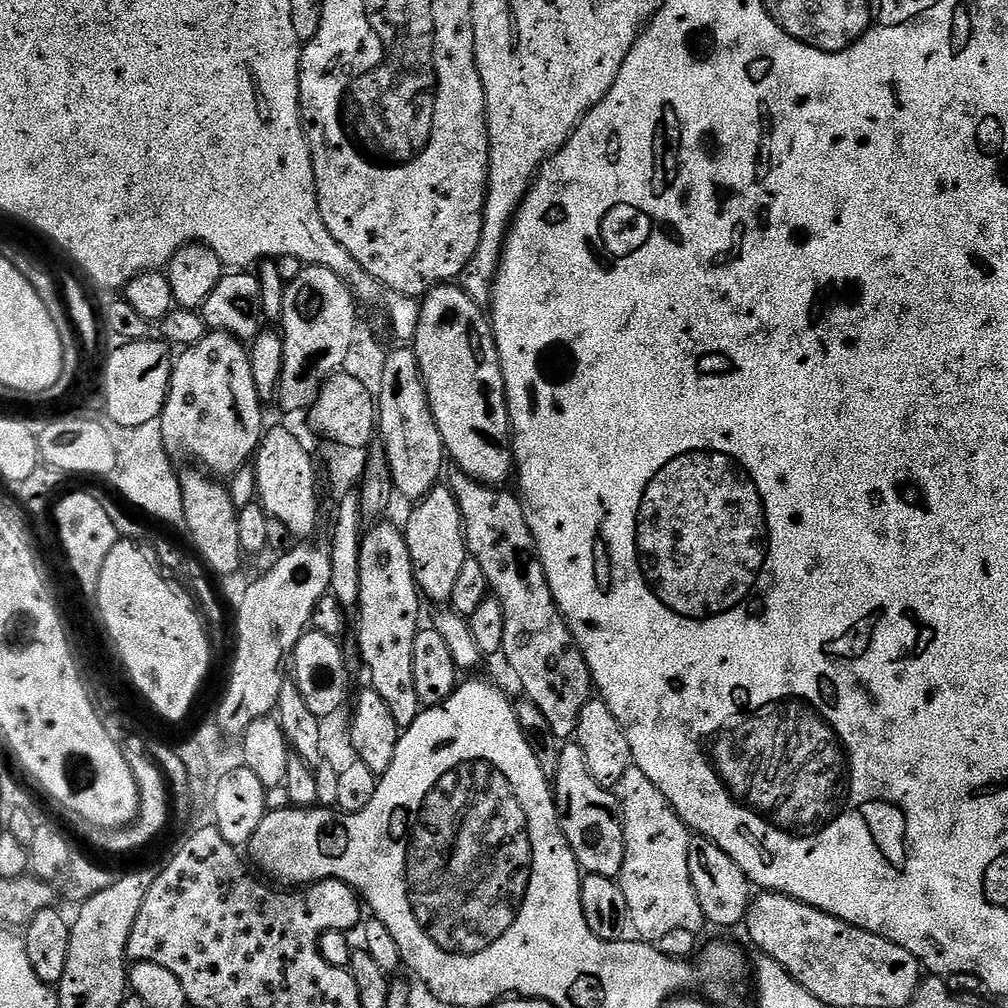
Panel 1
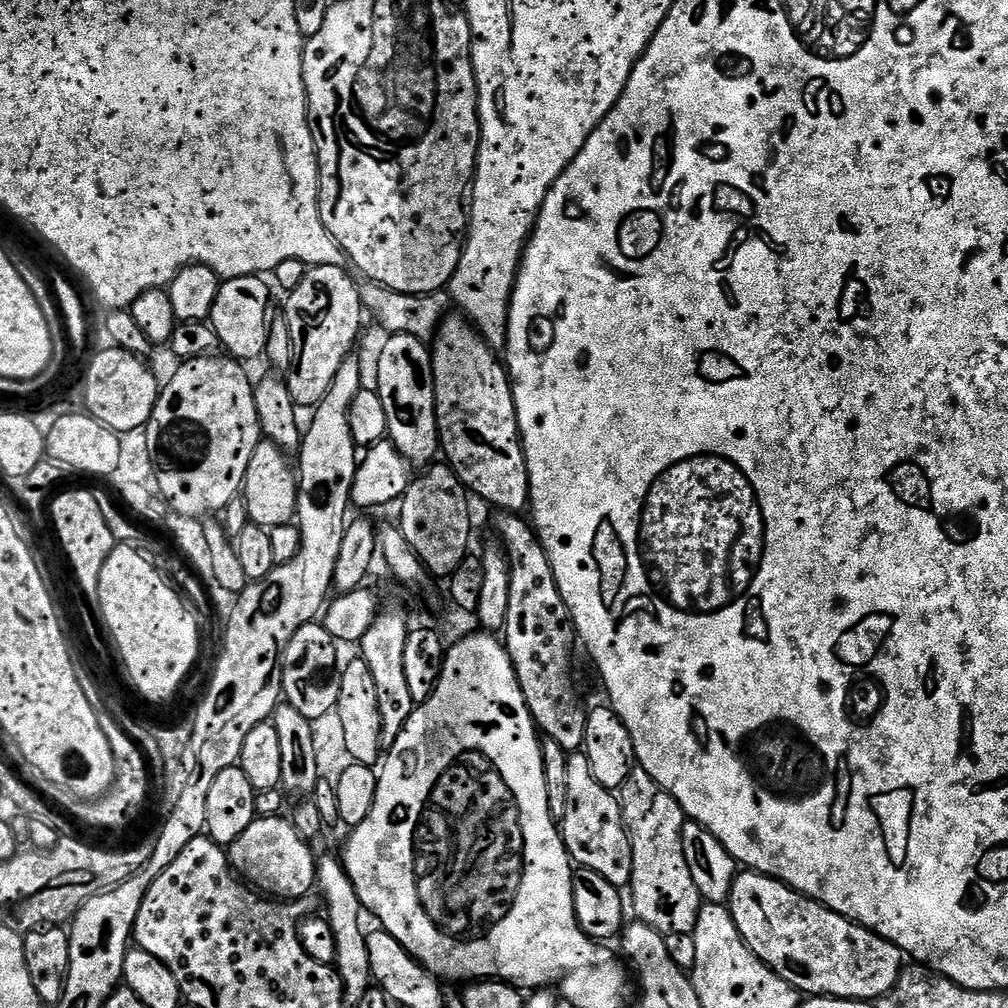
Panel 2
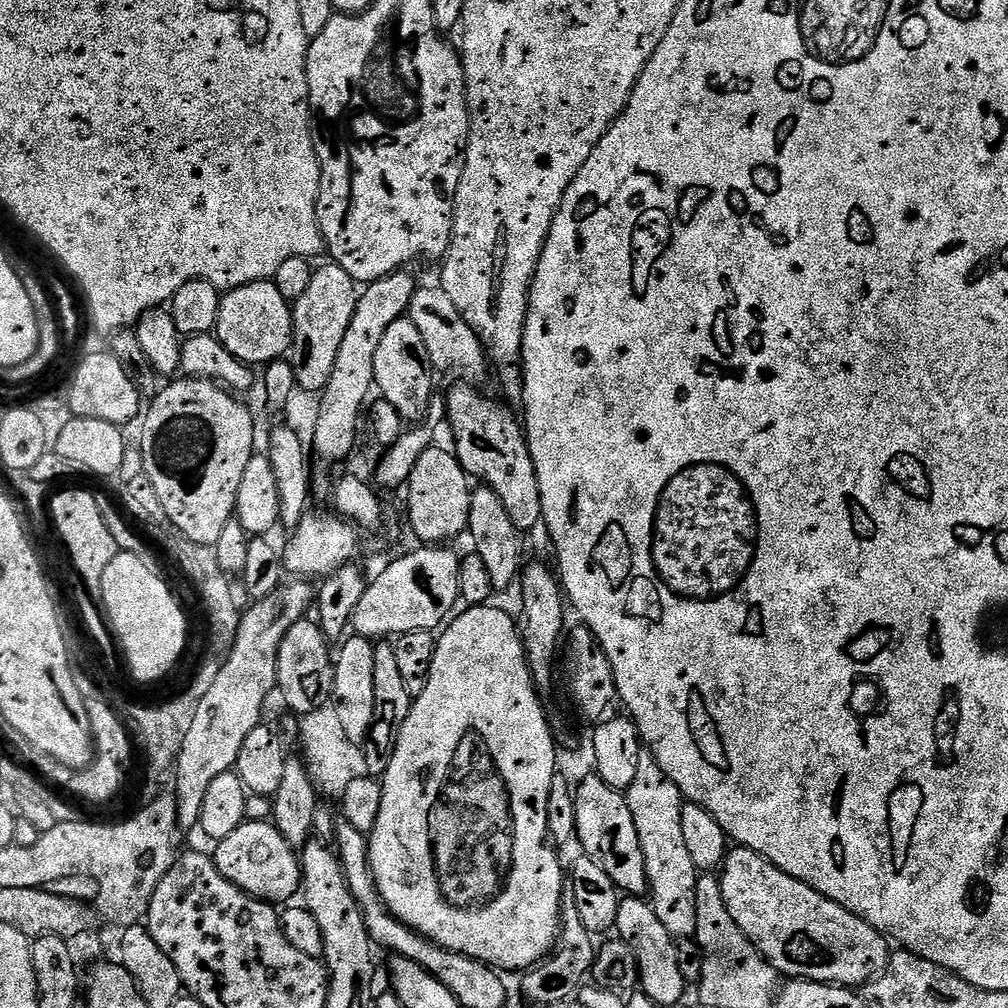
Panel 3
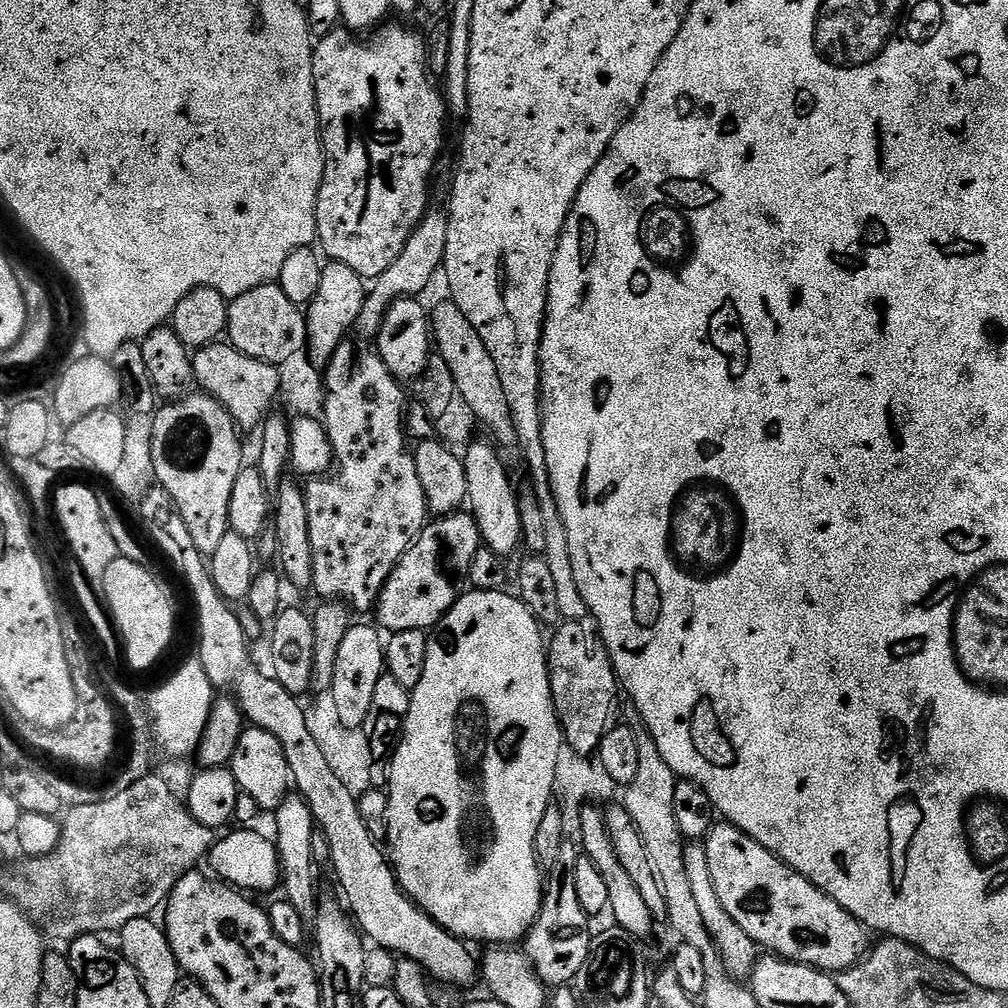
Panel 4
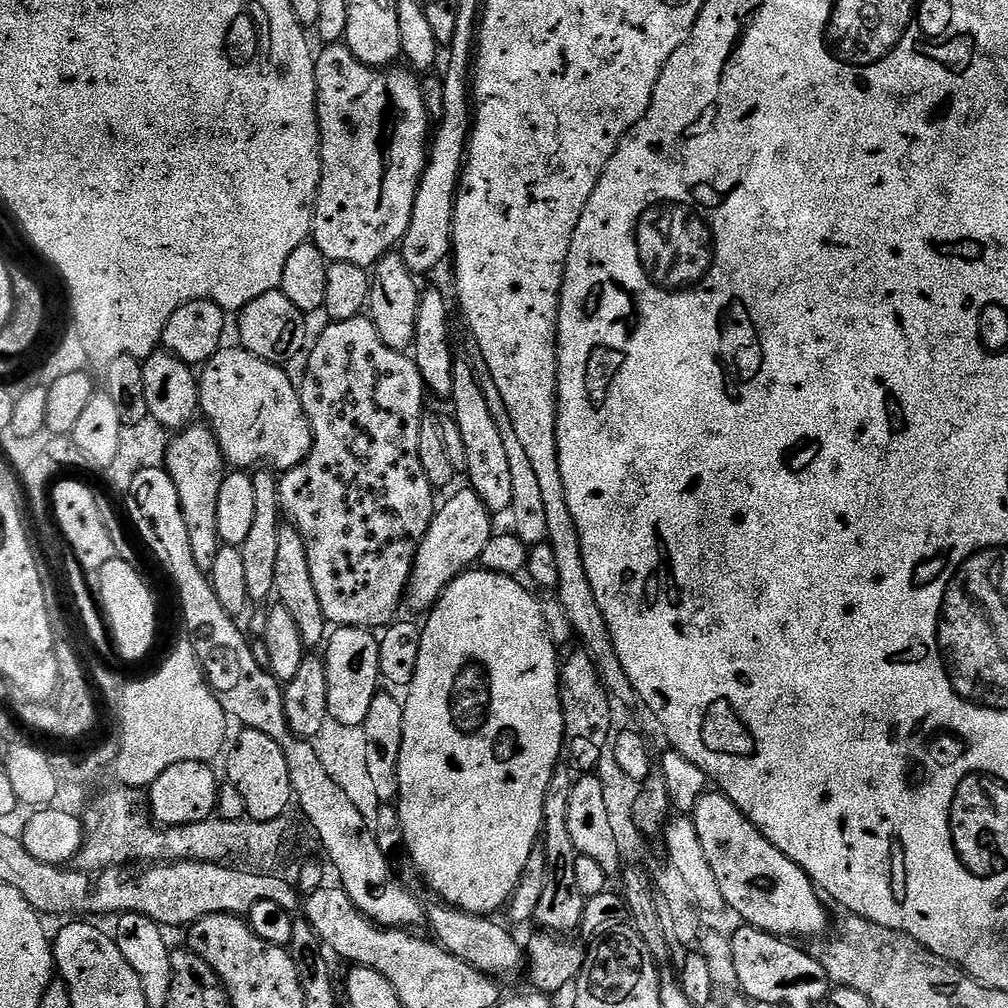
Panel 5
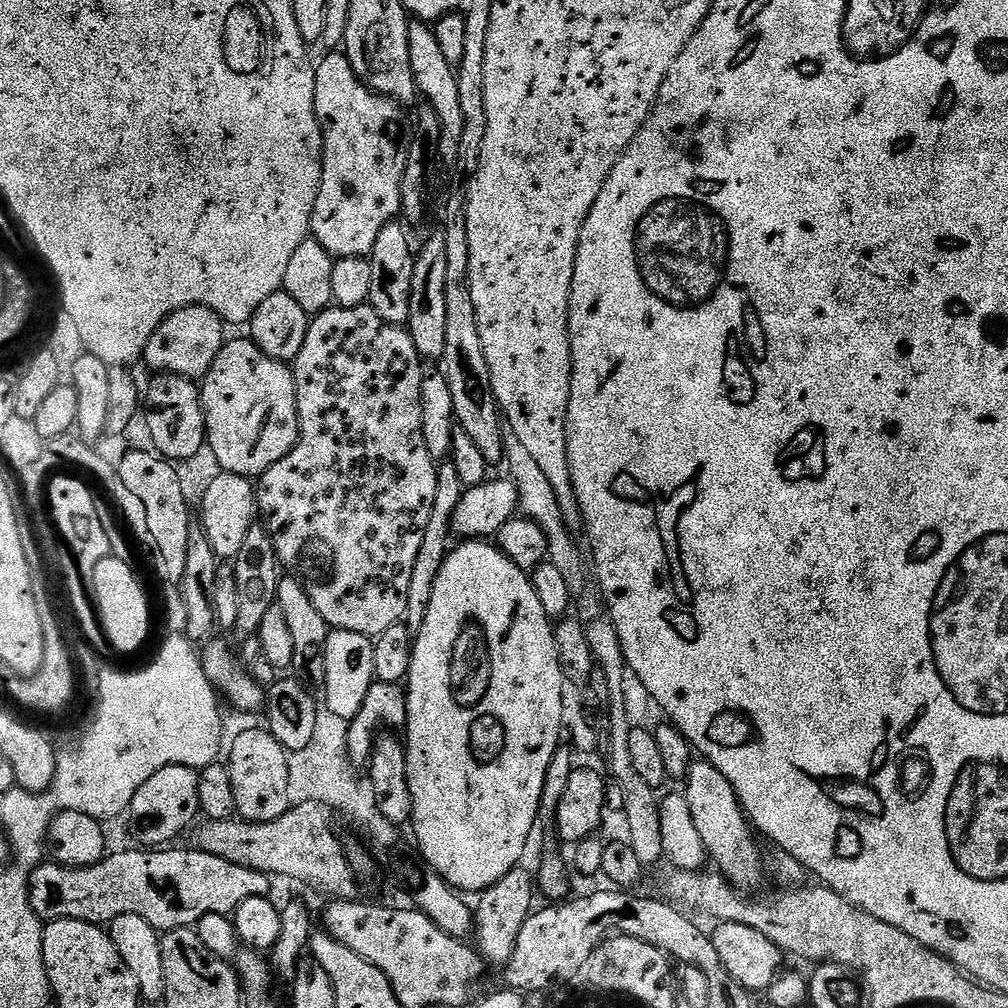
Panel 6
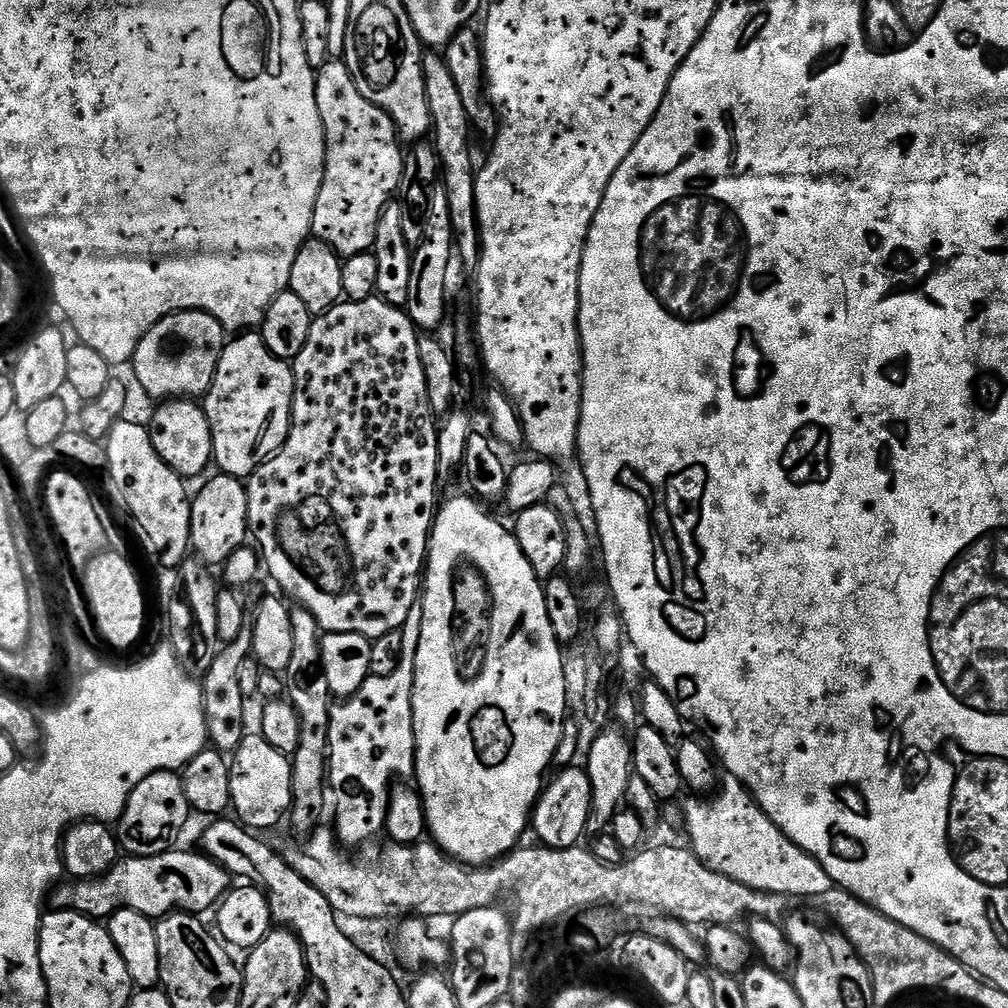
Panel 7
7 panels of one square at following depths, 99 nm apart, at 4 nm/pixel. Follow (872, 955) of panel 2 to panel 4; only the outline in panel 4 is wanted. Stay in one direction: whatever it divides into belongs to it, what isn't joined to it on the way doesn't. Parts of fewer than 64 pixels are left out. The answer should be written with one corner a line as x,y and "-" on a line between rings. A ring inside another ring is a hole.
727,822
713,823
703,841
706,858
710,861
710,878
714,881
714,890
722,901
722,906
746,930
749,938
761,949
781,960
789,960
795,964
805,964
816,968
819,972
839,974
859,964
870,951
868,944
869,929
859,924
834,898
830,898
822,890
818,890
802,874
798,874
790,866
786,866
766,846
754,842
742,830

